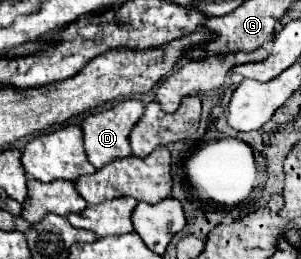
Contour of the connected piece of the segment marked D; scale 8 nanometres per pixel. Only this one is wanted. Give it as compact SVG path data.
M124 100L124 102L116 104L110 110L104 110L104 112L98 112L98 114L90 114L82 122L86 154L88 154L88 160L94 164L94 168L104 168L104 164L108 164L112 160L132 156L128 136L130 136L134 124L140 120L142 114L144 114L144 104L140 100Z

